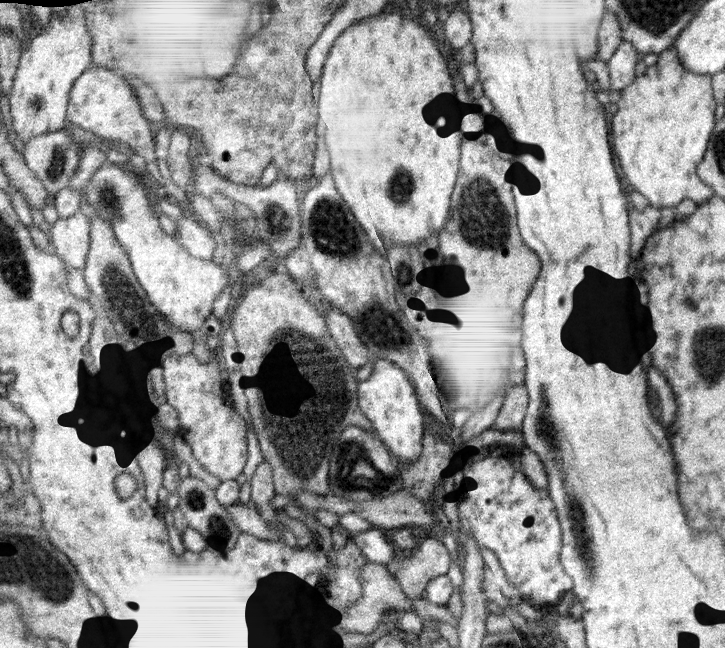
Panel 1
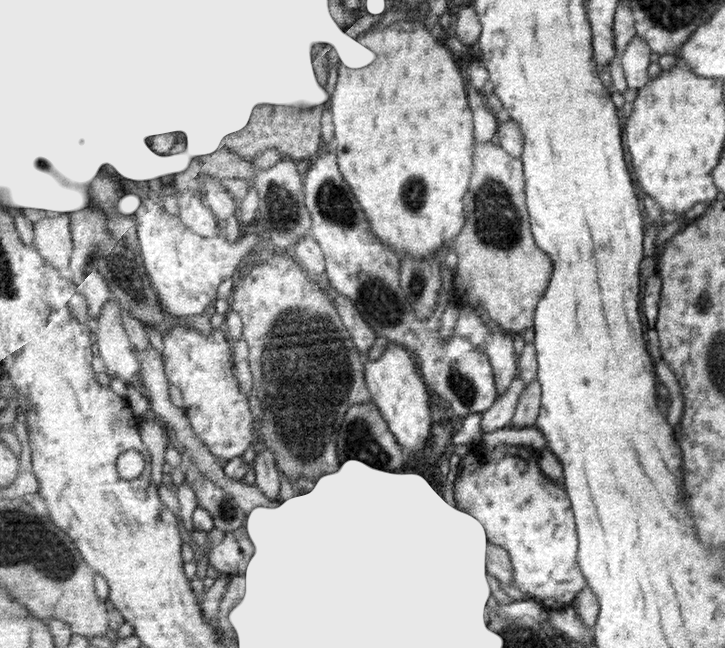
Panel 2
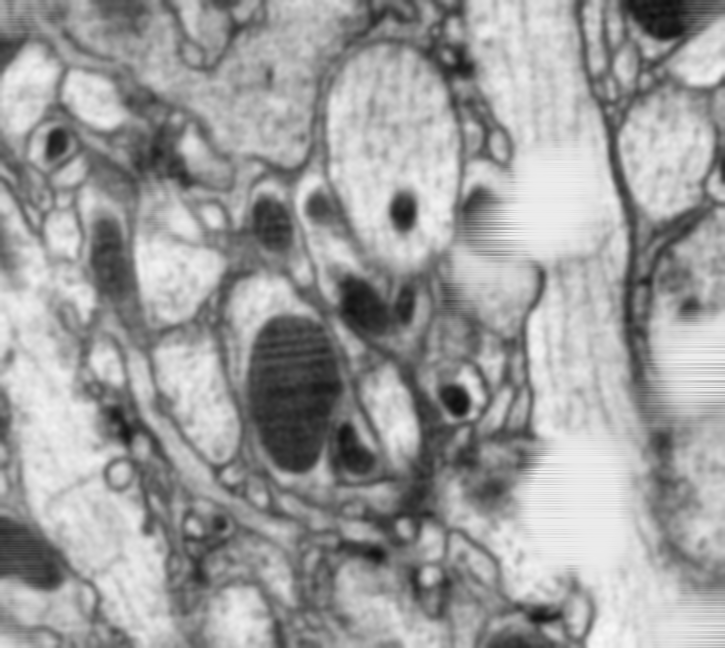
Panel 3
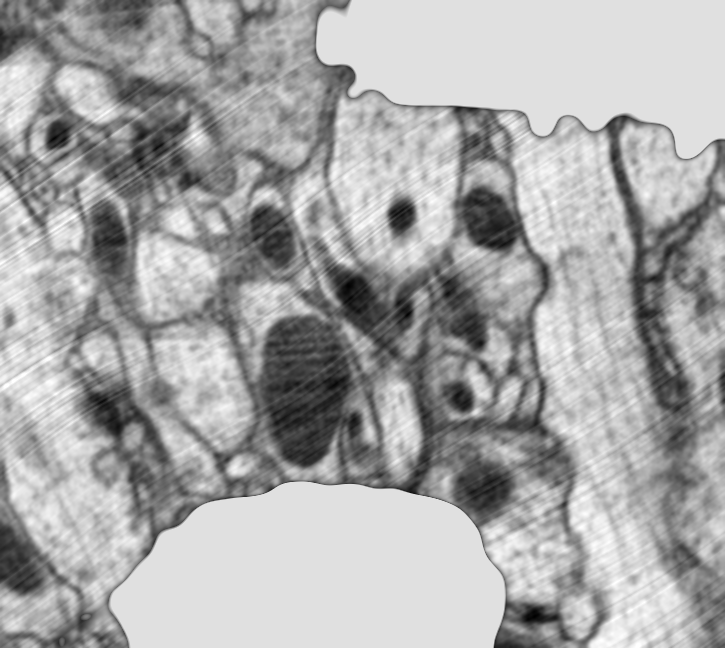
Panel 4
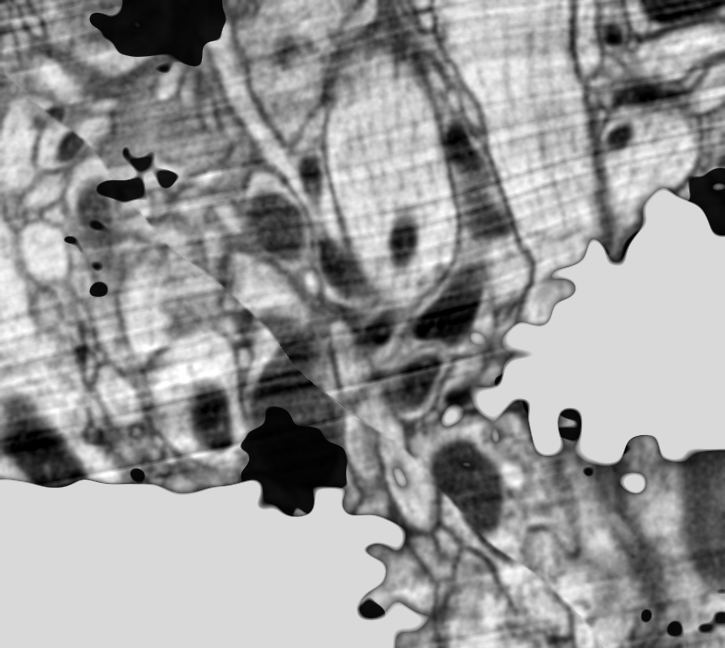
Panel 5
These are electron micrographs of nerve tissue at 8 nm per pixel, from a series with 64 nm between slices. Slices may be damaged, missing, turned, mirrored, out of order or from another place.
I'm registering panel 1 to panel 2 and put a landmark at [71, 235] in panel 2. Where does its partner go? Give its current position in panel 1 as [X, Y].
[85, 236]

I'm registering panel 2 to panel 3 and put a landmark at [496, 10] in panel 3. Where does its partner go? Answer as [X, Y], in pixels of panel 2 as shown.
[506, 0]

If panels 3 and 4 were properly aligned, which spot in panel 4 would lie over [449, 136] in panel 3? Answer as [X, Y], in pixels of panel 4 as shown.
[453, 137]

